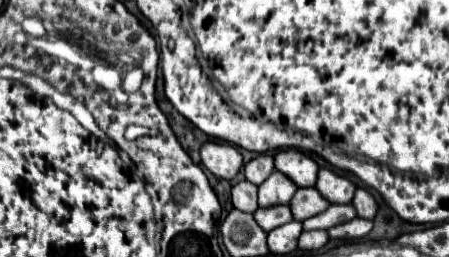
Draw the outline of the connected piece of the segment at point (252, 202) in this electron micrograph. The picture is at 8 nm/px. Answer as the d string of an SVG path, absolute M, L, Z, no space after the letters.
M238 182L234 188L232 188L232 206L236 210L244 210L244 212L254 212L258 210L258 200L256 200L256 192L258 188L250 182Z

